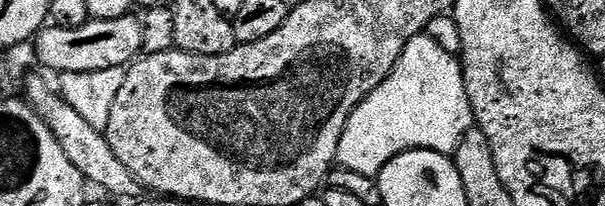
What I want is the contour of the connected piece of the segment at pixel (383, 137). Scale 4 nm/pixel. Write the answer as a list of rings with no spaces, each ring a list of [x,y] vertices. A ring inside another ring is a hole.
[[[422,34],[407,42],[389,77],[347,118],[336,163],[349,172],[376,178],[391,158],[412,148],[453,153],[474,124],[460,59]]]

